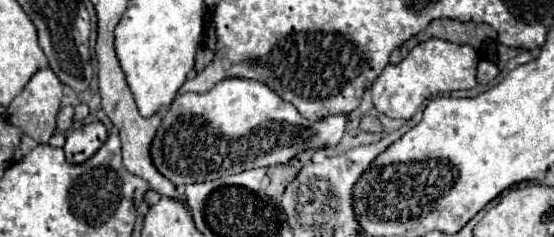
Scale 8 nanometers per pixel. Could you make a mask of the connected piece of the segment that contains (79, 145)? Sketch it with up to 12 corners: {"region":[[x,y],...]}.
{"region":[[103,123],[73,129],[65,141],[71,165],[83,163],[107,141]]}

